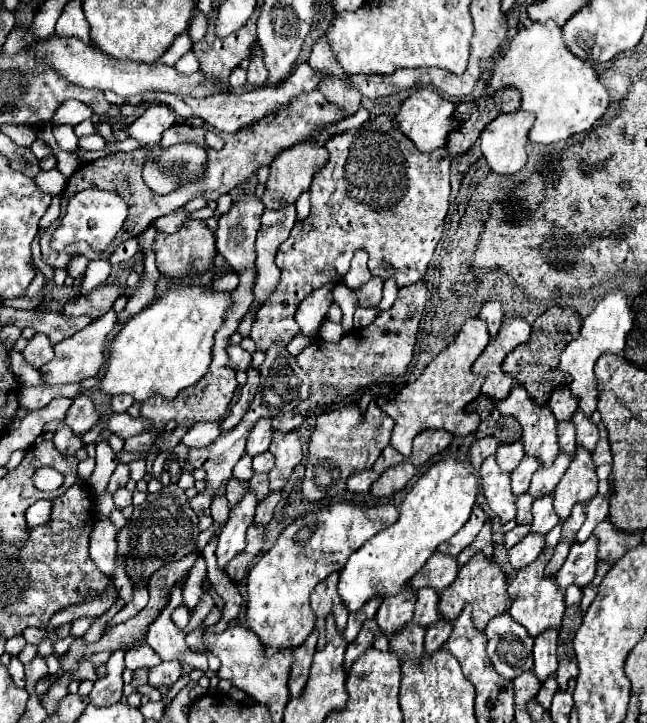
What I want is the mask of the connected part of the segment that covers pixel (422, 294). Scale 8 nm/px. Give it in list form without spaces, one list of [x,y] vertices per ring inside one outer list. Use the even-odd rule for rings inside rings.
[[[416,282],[412,286],[400,288],[394,306],[378,314],[378,320],[372,322],[370,326],[350,332],[338,344],[330,344],[324,340],[314,340],[312,344],[308,344],[296,360],[298,366],[312,380],[310,398],[304,400],[294,412],[272,418],[272,428],[278,432],[294,432],[312,412],[328,410],[340,404],[358,388],[368,388],[376,384],[382,376],[402,376],[412,360],[416,332],[424,306],[426,306],[426,286],[424,282]]]

